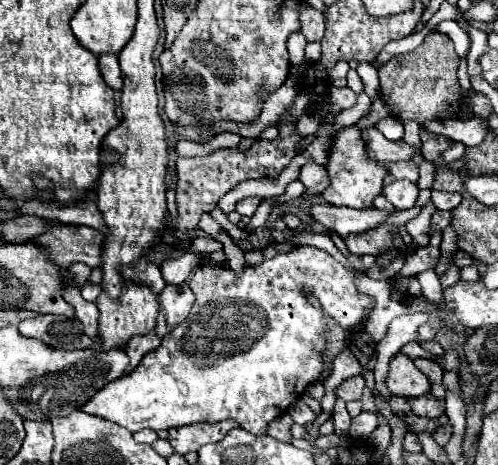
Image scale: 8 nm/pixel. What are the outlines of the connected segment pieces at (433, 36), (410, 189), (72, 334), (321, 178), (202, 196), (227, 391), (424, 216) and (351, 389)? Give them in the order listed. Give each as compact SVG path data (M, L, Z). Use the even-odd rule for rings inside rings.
M428 33L424 43L416 47L416 51L392 57L378 69L380 99L400 121L414 119L422 125L426 119L456 119L464 105L464 97L460 95L456 77L458 61L460 57L456 55L450 37L444 37L442 33Z
M392 181L384 187L384 197L398 209L410 209L414 207L418 199L418 187L410 181Z
M38 315L32 319L24 319L18 325L18 331L24 337L40 339L54 349L66 349L66 351L88 349L94 343L82 331L82 323L66 315Z
M308 159L308 163L302 167L300 171L300 181L304 183L306 189L314 191L314 193L322 193L328 187L328 175L326 169L318 163L314 163L312 159Z
M286 111L282 115L282 119L278 121L278 129L280 129L280 137L274 141L254 141L254 145L242 153L240 149L218 149L214 151L210 157L194 157L194 159L178 159L176 167L178 167L178 197L176 197L176 205L178 205L178 221L172 223L172 219L166 219L168 227L180 229L180 231L188 231L198 227L198 219L204 211L210 211L212 207L216 207L218 199L228 193L230 189L234 189L240 181L246 179L262 179L262 177L278 177L280 171L290 163L290 159L296 155L298 149L298 141L302 139L300 135L296 135L294 131L294 121L290 119L290 111Z
M296 247L290 253L266 259L260 265L246 265L242 273L234 273L226 263L216 263L212 259L200 263L190 275L190 289L196 295L196 303L190 315L162 339L158 351L150 351L132 373L108 383L98 391L88 403L86 413L114 421L128 431L136 433L140 429L170 429L192 423L218 423L224 419L234 419L238 425L254 435L266 435L268 423L280 417L306 387L314 381L326 381L326 349L328 349L328 319L338 323L352 337L364 333L364 321L368 319L368 305L374 305L372 297L360 293L354 285L360 275L354 267L344 267L334 261L326 251L318 247ZM302 289L310 289L318 301L320 309L312 307Z
M428 201L428 203L422 207L420 215L416 215L414 219L410 219L410 221L406 223L406 229L408 229L408 233L412 235L414 243L418 243L420 247L428 245L428 229L430 229L430 217L432 217L434 213L436 213L436 207L434 207L434 203L432 203L432 201Z
M356 375L356 377L350 377L346 379L338 389L336 389L336 397L342 399L342 401L358 401L362 397L362 391L364 391L364 377Z

